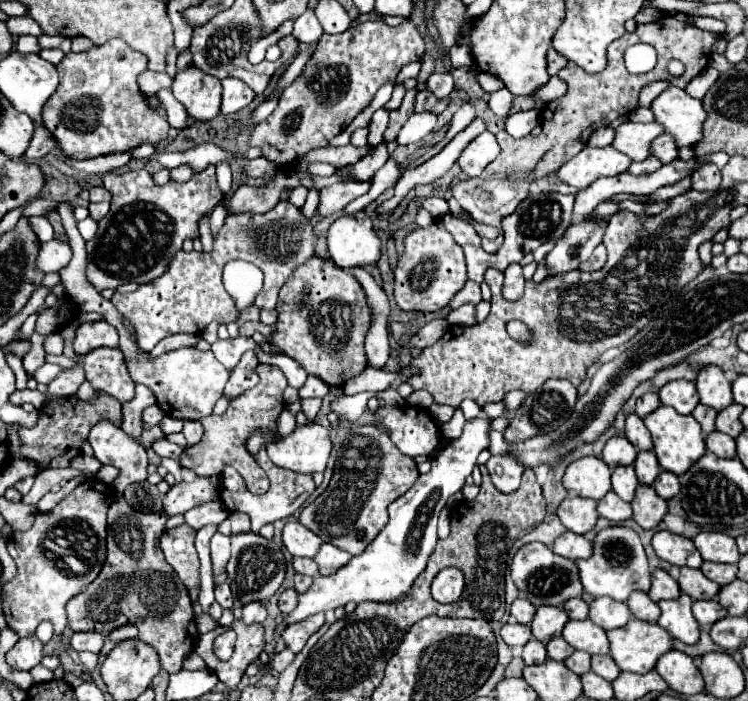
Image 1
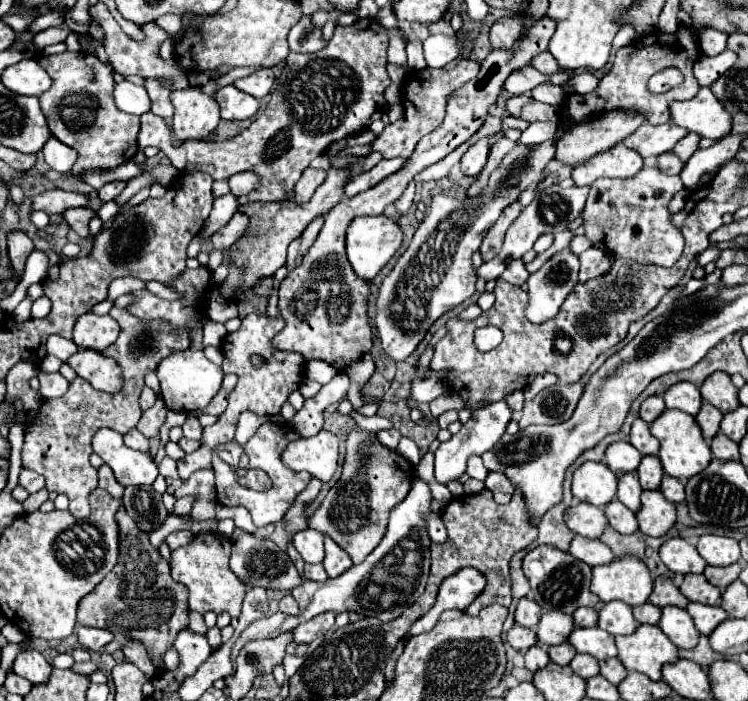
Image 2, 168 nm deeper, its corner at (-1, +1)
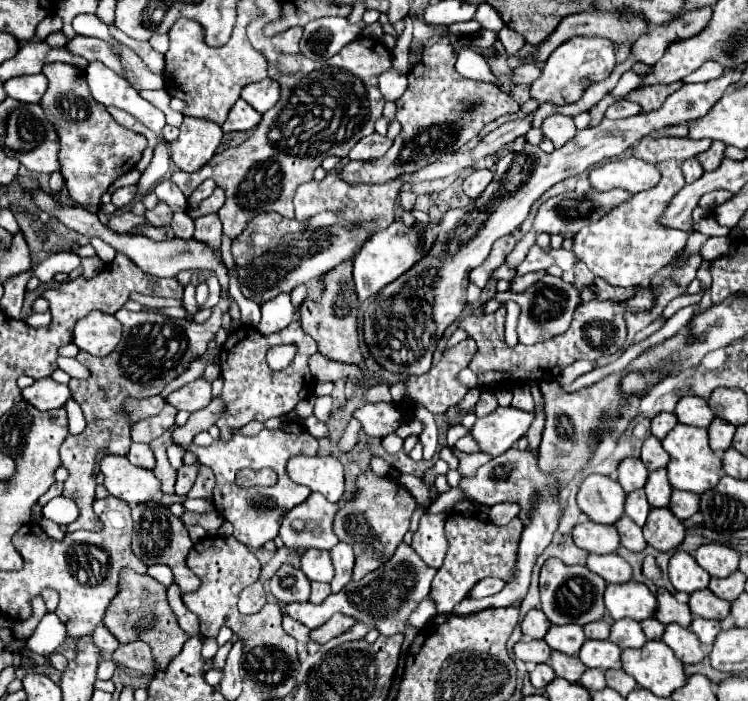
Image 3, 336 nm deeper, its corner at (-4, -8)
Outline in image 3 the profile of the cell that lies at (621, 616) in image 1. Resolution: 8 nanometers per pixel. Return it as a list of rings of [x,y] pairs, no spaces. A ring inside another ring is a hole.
[[[623,618],[623,620],[617,620],[613,626],[611,626],[611,636],[609,640],[613,644],[617,644],[619,648],[641,648],[647,638],[639,626],[639,622],[635,620],[629,620],[629,618]]]

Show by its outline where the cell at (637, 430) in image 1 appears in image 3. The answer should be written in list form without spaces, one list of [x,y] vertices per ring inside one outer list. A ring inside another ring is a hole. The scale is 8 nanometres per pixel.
[[[649,436],[641,448],[641,460],[647,466],[647,470],[653,472],[659,468],[667,468],[669,454],[663,450],[661,440],[657,440],[655,436]]]

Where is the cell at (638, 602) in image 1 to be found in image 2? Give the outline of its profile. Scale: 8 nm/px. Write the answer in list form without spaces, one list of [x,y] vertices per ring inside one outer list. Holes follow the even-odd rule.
[[[652,603],[636,605],[636,607],[632,607],[632,611],[634,611],[634,617],[638,623],[648,623],[648,625],[656,625],[660,619],[660,613],[662,613],[662,609]]]

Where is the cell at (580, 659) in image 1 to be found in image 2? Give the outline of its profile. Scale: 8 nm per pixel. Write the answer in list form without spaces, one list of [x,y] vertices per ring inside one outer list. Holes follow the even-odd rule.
[[[578,653],[570,667],[574,669],[574,673],[578,673],[582,679],[590,679],[594,675],[598,675],[598,661],[592,657],[592,655],[584,655],[584,653]]]

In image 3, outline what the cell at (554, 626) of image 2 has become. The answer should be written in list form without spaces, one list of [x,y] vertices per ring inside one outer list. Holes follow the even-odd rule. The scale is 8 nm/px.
[[[565,624],[565,626],[551,626],[551,630],[545,636],[545,642],[563,654],[577,654],[581,650],[581,646],[585,644],[585,634],[583,628],[579,628],[577,624]]]

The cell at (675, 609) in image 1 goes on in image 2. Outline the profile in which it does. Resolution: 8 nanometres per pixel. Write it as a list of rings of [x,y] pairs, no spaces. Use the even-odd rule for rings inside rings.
[[[674,605],[664,607],[660,617],[660,627],[676,647],[692,649],[698,645],[700,631],[694,627],[694,621],[686,609],[678,609]]]

